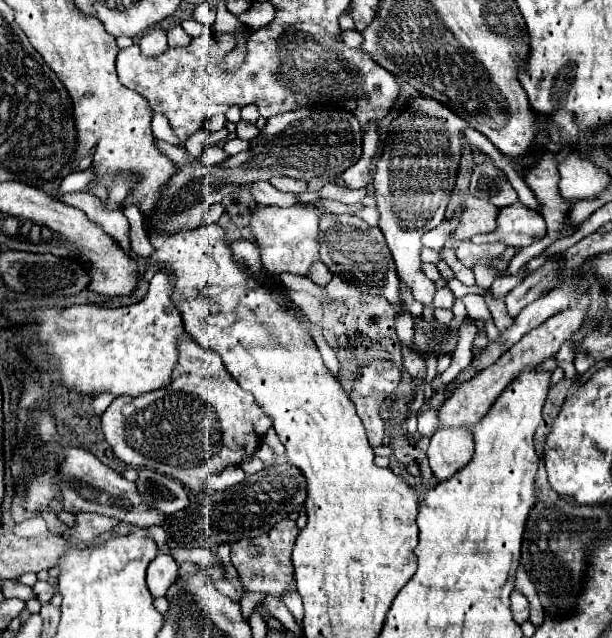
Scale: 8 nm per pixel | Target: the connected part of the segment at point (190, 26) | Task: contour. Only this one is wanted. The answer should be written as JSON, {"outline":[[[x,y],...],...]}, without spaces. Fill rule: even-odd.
{"outline":[[[191,18],[191,20],[185,20],[181,26],[183,26],[183,30],[185,30],[191,38],[199,38],[199,36],[203,36],[203,32],[205,32],[205,28],[203,28],[197,20],[193,20],[193,18]]]}

